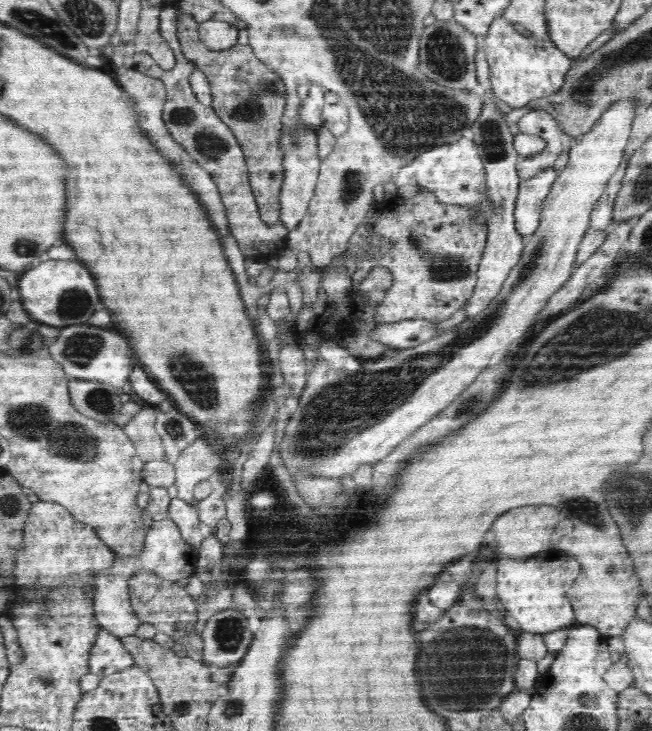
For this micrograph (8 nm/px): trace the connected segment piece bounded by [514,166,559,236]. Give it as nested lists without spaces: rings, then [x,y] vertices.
[[[549,166],[519,184],[514,219],[520,235],[529,236],[539,227],[544,199],[558,175],[558,170]]]

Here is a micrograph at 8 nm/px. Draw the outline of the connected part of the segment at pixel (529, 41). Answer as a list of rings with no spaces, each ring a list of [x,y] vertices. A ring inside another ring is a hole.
[[[503,16],[492,20],[488,32],[481,38],[480,48],[485,52],[489,64],[494,95],[511,106],[527,104],[560,90],[574,59],[558,50],[550,39],[524,37]]]

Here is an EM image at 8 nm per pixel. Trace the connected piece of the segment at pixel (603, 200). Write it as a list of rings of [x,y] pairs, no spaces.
[[[623,160],[617,171],[612,175],[612,178],[608,181],[602,196],[600,196],[594,210],[591,212],[590,229],[609,232],[610,228],[614,225],[612,220],[613,206],[616,195],[623,183],[626,166],[628,166],[628,160]]]

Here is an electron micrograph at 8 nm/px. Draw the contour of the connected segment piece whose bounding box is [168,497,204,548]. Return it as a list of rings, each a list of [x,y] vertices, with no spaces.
[[[180,498],[171,499],[168,516],[179,528],[182,538],[193,548],[200,546],[204,537],[200,533],[200,520],[195,505],[188,504]]]

